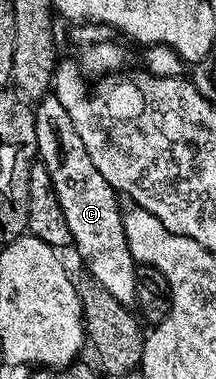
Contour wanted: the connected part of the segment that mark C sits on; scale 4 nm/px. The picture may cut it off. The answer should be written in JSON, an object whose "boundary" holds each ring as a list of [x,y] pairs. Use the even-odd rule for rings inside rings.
{"boundary":[[[48,93],[38,100],[33,107],[35,128],[37,129],[38,162],[49,169],[49,177],[53,181],[53,189],[57,193],[57,201],[61,201],[61,213],[65,213],[65,221],[69,221],[69,233],[74,250],[79,250],[83,263],[92,280],[101,284],[117,301],[128,305],[134,304],[137,280],[137,264],[131,258],[129,241],[125,237],[123,217],[121,214],[120,196],[97,173],[97,165],[85,153],[85,144],[81,142],[81,133],[69,118],[65,105],[57,101],[53,93]]]}

